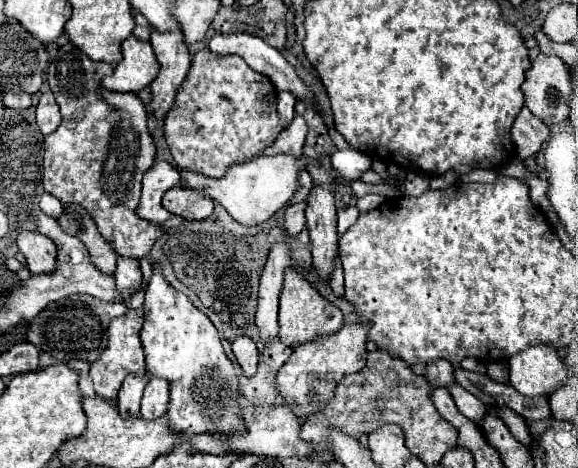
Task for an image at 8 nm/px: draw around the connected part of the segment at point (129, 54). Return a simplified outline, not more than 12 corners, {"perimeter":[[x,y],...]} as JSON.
{"perimeter":[[123,41],[123,59],[103,89],[139,93],[159,73],[149,43]]}

